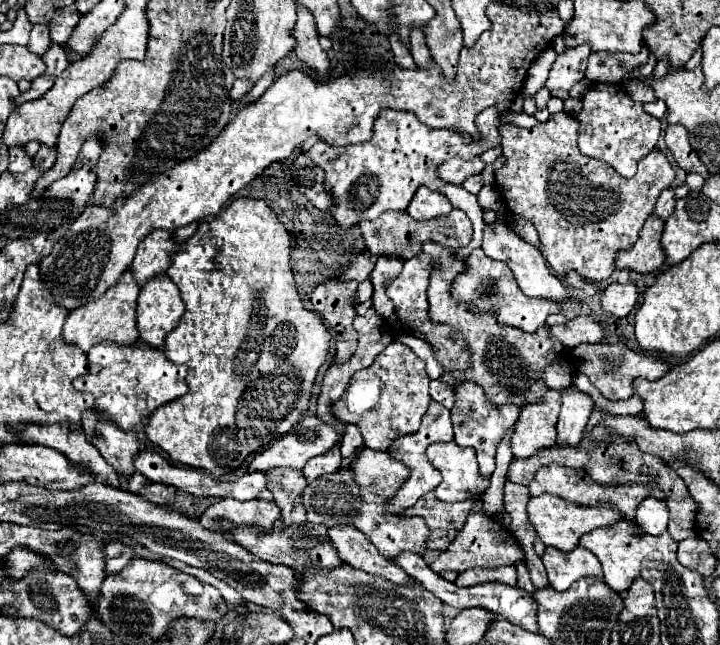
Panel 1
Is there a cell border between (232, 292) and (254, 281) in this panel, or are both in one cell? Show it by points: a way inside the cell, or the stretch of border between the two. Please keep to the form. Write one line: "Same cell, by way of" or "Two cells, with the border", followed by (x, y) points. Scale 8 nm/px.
Same cell, by way of (245, 291)

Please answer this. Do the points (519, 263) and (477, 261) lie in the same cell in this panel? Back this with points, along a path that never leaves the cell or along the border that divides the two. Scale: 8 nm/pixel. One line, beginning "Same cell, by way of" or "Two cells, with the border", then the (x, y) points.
Two cells, with the border (482, 248), (486, 256), (494, 260), (501, 260), (509, 266), (517, 285), (520, 287), (521, 293), (530, 298), (539, 298), (557, 303)

